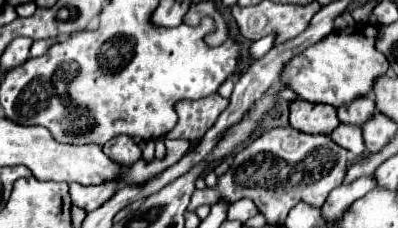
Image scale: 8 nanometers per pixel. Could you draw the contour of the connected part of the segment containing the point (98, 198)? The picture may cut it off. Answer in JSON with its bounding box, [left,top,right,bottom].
[69,183,119,211]

